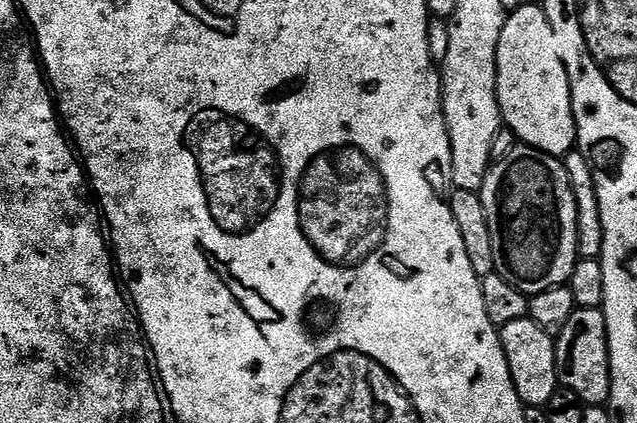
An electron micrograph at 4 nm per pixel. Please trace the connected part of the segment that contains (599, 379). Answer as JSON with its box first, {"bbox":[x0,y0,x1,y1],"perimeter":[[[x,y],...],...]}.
{"bbox":[555,307,611,407],"perimeter":[[[580,307],[555,339],[555,364],[562,386],[573,389],[588,407],[602,407],[611,397],[611,354],[607,348],[607,318],[598,307]]]}

